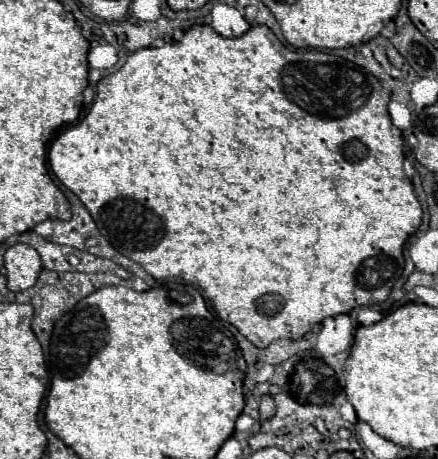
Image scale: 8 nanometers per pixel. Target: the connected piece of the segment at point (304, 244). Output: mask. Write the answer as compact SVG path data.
M196 24L196 26L190 26L184 36L178 40L178 42L166 42L164 46L148 46L148 48L140 48L136 52L132 52L128 56L128 60L124 62L122 68L114 68L108 76L104 76L98 84L96 84L96 100L94 100L94 106L90 108L88 116L78 122L76 126L68 128L66 132L62 132L54 144L50 146L47 153L48 164L50 170L58 178L66 188L70 188L82 202L84 206L90 210L94 222L96 222L96 228L100 230L100 234L124 256L128 256L130 260L138 262L152 278L156 280L162 280L168 278L168 276L180 276L184 278L186 282L198 286L200 290L206 292L206 296L214 302L214 310L218 312L218 316L230 324L234 324L238 328L238 332L242 336L246 336L256 348L264 348L276 340L282 340L282 338L302 338L310 332L310 328L314 324L320 324L324 318L330 318L330 316L336 316L336 314L344 314L344 312L350 312L358 306L364 306L364 304L370 304L370 302L382 302L388 298L390 290L392 290L392 284L394 280L402 274L404 270L403 248L407 243L410 236L412 236L420 224L420 216L422 216L422 210L420 210L420 202L414 194L414 188L412 185L412 178L408 178L404 174L404 162L405 154L402 144L402 136L400 136L400 130L392 126L390 122L390 116L388 116L388 102L390 102L390 90L384 90L382 84L364 68L344 60L344 58L338 58L334 54L326 54L326 52L320 52L320 50L288 50L286 46L280 44L280 40L274 36L274 32L268 28L268 26L252 26L244 36L238 36L238 38L224 38L220 36L218 32L214 32L208 24Z

